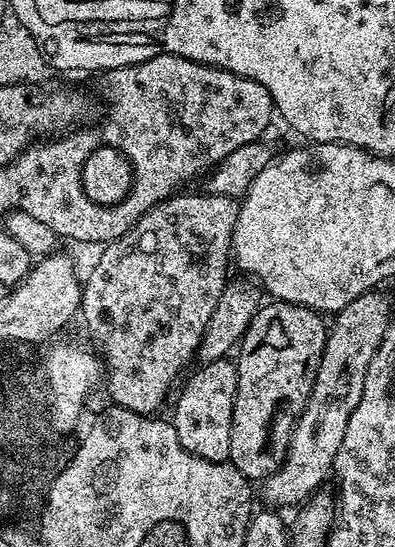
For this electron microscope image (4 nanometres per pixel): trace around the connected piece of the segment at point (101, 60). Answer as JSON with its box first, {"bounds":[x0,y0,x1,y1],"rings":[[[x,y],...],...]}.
{"bounds":[34,24,180,73],"rings":[[[54,24],[54,32],[38,32],[34,35],[43,56],[51,69],[59,68],[62,72],[98,72],[105,73],[111,68],[127,68],[129,64],[139,64],[153,56],[178,56],[180,48],[166,51],[166,40],[148,40],[148,32],[142,32],[142,40],[118,40],[118,32],[78,32],[78,24]]]}

